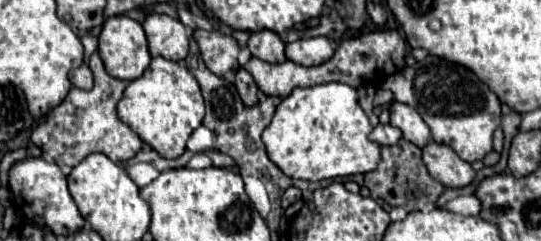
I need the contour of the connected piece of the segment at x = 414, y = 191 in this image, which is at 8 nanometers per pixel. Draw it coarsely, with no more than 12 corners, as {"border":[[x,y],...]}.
{"border":[[406,139],[364,175],[372,199],[430,211],[444,185]]}

